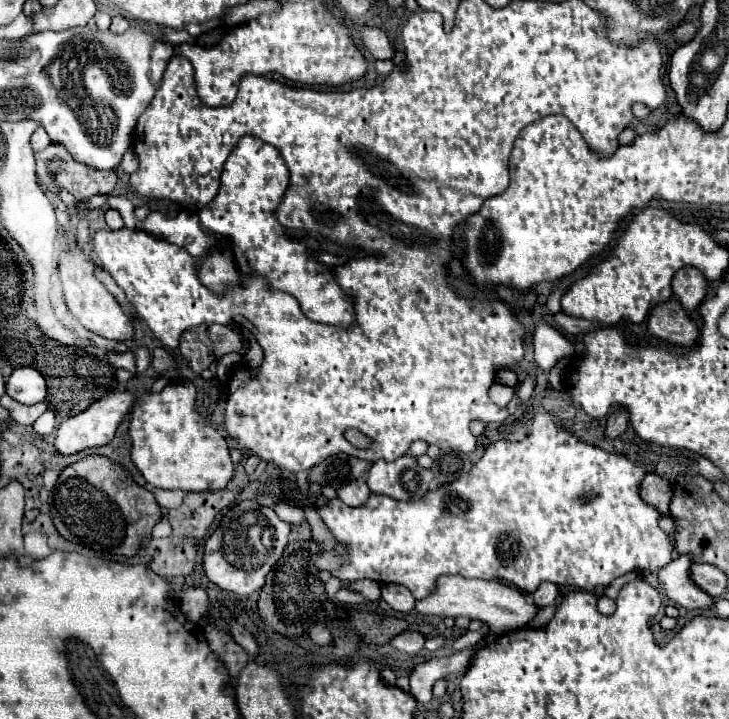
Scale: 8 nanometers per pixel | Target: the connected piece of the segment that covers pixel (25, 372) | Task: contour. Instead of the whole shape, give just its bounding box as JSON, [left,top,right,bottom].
[7,368,47,404]

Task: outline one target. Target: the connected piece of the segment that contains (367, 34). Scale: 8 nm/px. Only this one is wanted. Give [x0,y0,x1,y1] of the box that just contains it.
[359,26,393,60]

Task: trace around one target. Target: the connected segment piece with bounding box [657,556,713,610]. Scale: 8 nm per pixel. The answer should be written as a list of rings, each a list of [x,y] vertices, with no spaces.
[[[679,556],[679,558],[671,560],[657,574],[659,588],[671,602],[675,602],[677,606],[683,606],[687,610],[709,608],[709,606],[713,606],[713,598],[705,590],[697,588],[697,584],[693,584],[693,580],[689,576],[691,564],[693,564],[693,560],[689,560],[689,556]]]

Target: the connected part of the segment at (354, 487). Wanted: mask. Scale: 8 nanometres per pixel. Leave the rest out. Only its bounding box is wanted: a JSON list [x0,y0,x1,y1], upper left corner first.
[337,478,371,506]

